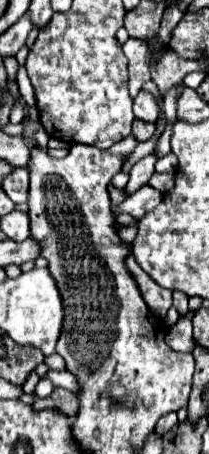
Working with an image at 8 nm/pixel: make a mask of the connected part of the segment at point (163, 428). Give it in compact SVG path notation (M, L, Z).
M171 412L171 414L165 414L159 422L157 422L157 428L155 428L155 432L159 434L159 436L163 436L163 434L167 434L173 426L177 426L177 414L175 412Z

